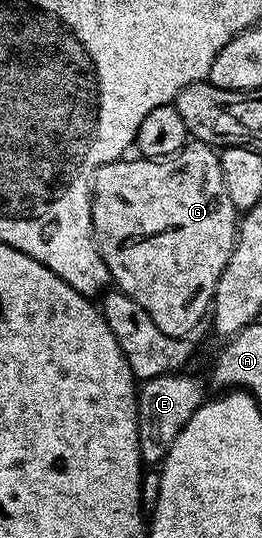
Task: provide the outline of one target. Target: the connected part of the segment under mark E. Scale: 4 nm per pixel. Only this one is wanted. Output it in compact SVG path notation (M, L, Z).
M169 373L153 379L145 379L139 384L136 393L136 412L138 413L138 449L141 460L148 465L163 464L170 445L174 445L178 433L190 421L190 417L206 402L204 383L196 375L188 373Z

